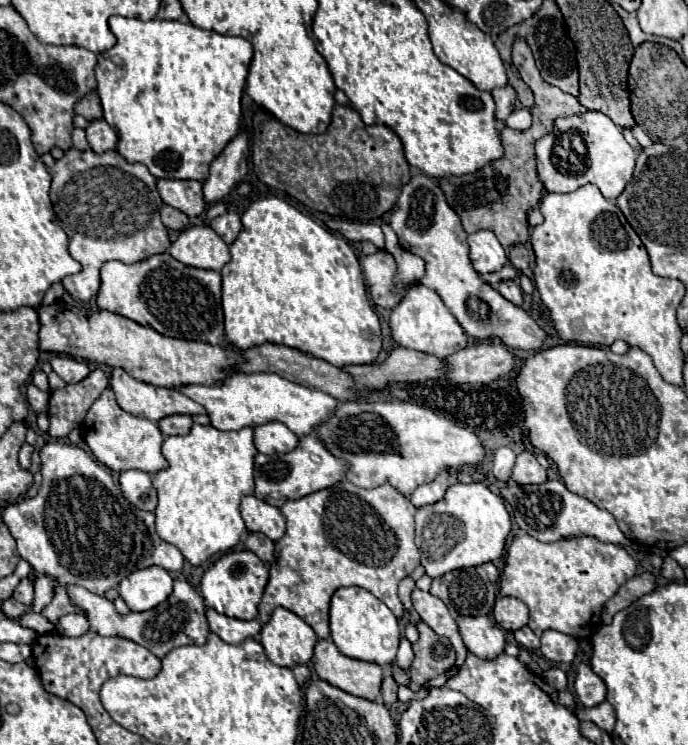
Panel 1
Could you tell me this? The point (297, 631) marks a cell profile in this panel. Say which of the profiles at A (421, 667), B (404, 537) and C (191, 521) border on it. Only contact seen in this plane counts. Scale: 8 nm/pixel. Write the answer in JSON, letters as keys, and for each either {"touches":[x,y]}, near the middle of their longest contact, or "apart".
{"A":"apart","B":{"touches":[293,613]},"C":"apart"}

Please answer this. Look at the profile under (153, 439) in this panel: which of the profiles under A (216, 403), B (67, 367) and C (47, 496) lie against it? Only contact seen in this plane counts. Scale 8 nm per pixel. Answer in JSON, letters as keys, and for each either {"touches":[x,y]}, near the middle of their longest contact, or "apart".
{"A":"apart","B":"apart","C":{"touches":[99,462]}}

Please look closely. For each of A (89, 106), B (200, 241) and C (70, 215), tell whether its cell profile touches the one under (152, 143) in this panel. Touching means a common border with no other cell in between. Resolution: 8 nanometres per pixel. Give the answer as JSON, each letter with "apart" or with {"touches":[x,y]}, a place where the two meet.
{"A":{"touches":[100,102]},"B":"apart","C":{"touches":[136,162]}}

